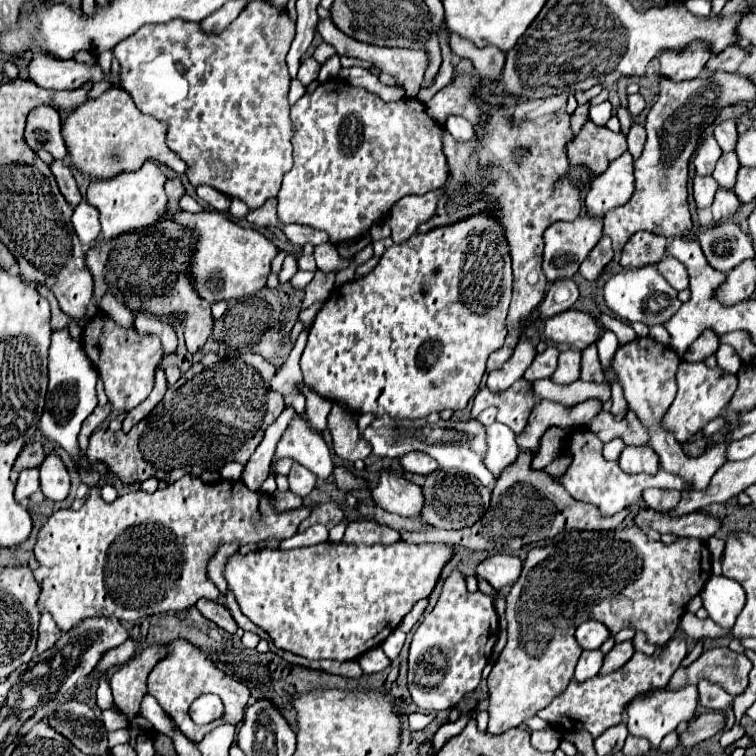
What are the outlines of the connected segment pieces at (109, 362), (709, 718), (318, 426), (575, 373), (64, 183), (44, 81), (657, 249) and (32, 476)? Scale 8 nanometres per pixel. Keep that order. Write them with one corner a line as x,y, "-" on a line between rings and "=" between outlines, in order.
97,315
91,319
83,335
83,347
95,369
99,371
105,393
115,411
129,411
137,407
153,389
155,369
163,357
163,349
155,335
137,335
137,331
119,327
111,317
=
709,711
699,715
695,721
689,723
689,729
681,735
681,745
683,747
693,747
709,737
713,737
717,731
725,727
727,713
725,711
=
303,387
303,395
307,397
307,411
305,411
305,415
307,415
307,421
309,421
309,425
315,429
315,431
319,431
319,433
323,433
325,429
327,429
327,415
329,415
329,409
331,409
331,401
327,401
327,399
323,399
323,397
319,397
313,389
309,389
309,387
=
579,349
561,351
559,365
551,375
551,381
559,385
569,385
573,381
579,381
579,375
581,375
581,351
=
55,161
55,163
51,165
51,171
55,173
55,179
57,179
57,183
59,183
59,189
61,189
63,197
67,199
67,203
69,203
71,207
79,205
79,203
83,201
83,197
81,197
81,193
79,193
79,187
77,187
77,183
75,183
75,177
71,175
69,167
65,165
65,161
=
35,53
27,69
31,81
45,89
75,89
77,85
83,85
83,81
97,83
101,79
109,79
113,85
117,83
113,75
105,77
99,65
87,67
73,59
51,57
51,53
=
639,231
623,247
621,267
635,269
635,267
645,267
645,265
655,265
665,257
665,247
667,247
665,237
=
23,469
17,479
17,489
15,489
15,499
19,503
25,503
31,493
39,489
39,469

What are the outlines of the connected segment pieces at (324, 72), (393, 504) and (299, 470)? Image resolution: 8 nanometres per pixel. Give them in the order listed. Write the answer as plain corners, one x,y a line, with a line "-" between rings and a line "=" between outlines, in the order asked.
335,54
334,56
329,58
322,66
318,75
318,81
320,83
323,83
327,80
334,79
335,77
337,77
340,69
340,56
338,54
=
383,473
377,487
373,487
375,505
401,517
419,517
423,499
421,487
403,479
399,473
=
295,463
289,471
289,487
293,493
297,493
299,497
305,497
311,493
311,489
315,487
315,473
311,473
309,469
303,469
303,465

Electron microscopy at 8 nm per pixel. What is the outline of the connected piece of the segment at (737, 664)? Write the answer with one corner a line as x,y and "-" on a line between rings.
713,647
701,653
691,665
679,667
665,685
665,691
677,691
685,685
697,685
701,679
707,679
735,697
747,689
751,667
753,663
745,653
735,653
729,647

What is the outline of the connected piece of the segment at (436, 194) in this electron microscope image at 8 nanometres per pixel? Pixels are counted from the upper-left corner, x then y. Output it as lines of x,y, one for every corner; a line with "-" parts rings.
443,187
429,191
425,195
407,195
401,201
397,201
387,217
387,225
391,227
391,237
395,243
407,241
415,231
417,225
427,221
435,209
437,199
443,195

